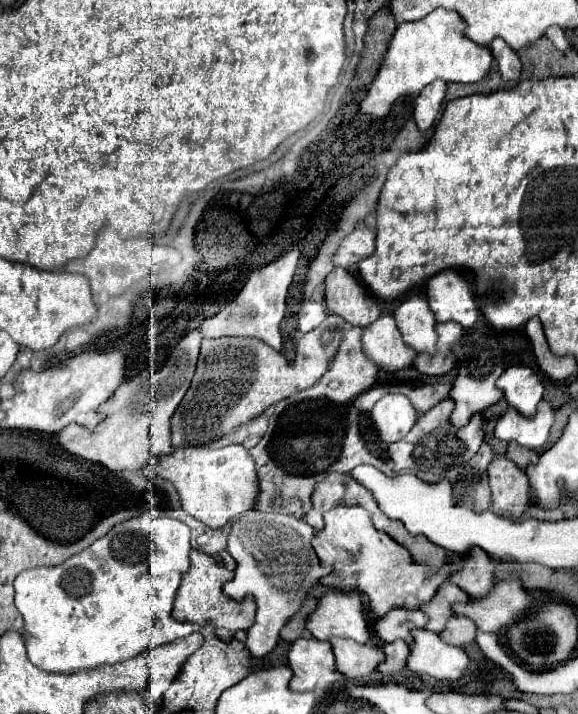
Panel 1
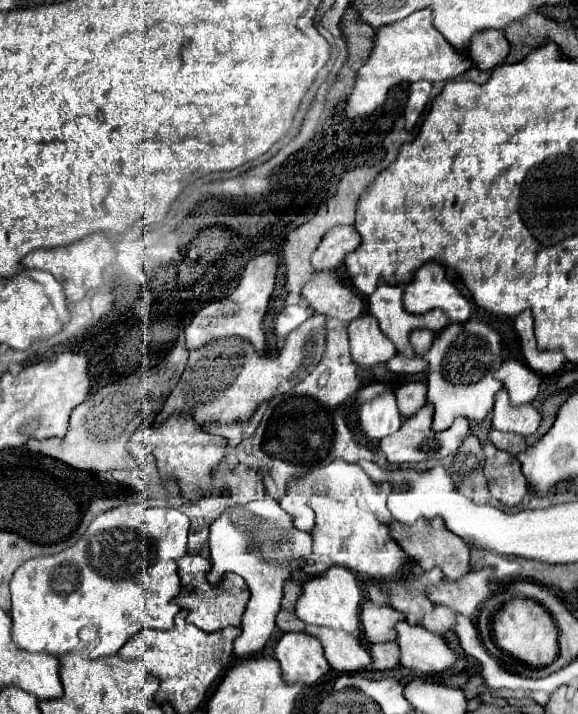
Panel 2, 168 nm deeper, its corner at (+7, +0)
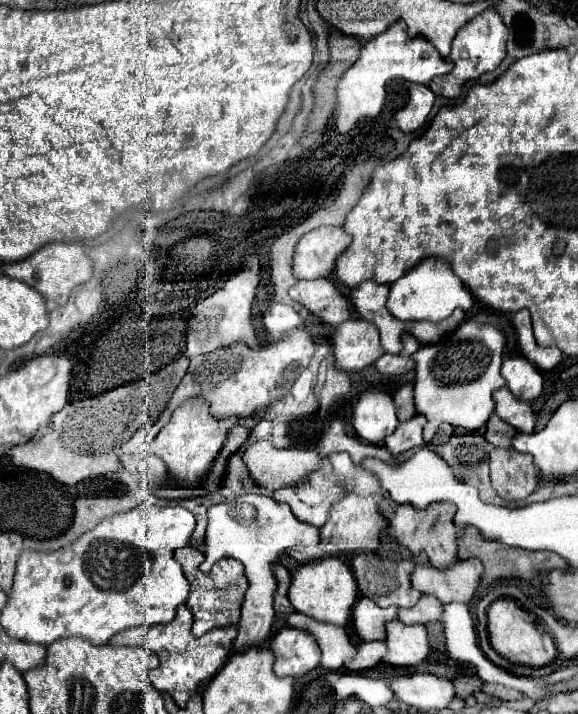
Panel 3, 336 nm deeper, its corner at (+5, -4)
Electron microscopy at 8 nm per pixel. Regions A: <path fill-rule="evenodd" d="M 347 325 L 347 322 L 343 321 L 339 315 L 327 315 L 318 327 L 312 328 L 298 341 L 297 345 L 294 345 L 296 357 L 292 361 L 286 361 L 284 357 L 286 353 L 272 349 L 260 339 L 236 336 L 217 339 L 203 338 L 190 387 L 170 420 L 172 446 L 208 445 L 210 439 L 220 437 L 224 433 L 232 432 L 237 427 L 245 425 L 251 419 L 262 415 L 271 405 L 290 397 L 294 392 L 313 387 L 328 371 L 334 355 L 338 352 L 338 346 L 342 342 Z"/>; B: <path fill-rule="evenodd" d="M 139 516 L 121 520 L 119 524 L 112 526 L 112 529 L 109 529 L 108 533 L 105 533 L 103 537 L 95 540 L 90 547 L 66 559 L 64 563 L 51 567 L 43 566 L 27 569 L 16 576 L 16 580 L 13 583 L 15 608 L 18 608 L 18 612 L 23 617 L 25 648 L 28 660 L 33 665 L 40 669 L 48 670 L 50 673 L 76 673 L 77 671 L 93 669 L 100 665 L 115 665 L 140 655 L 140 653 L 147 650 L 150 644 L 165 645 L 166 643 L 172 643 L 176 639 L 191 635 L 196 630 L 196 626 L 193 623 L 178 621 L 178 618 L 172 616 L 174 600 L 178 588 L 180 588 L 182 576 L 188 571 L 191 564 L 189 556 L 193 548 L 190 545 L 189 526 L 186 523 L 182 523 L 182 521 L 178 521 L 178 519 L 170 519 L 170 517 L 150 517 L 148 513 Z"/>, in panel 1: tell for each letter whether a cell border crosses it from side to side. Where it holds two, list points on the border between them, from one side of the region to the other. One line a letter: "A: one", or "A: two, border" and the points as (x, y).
A: one
B: one

